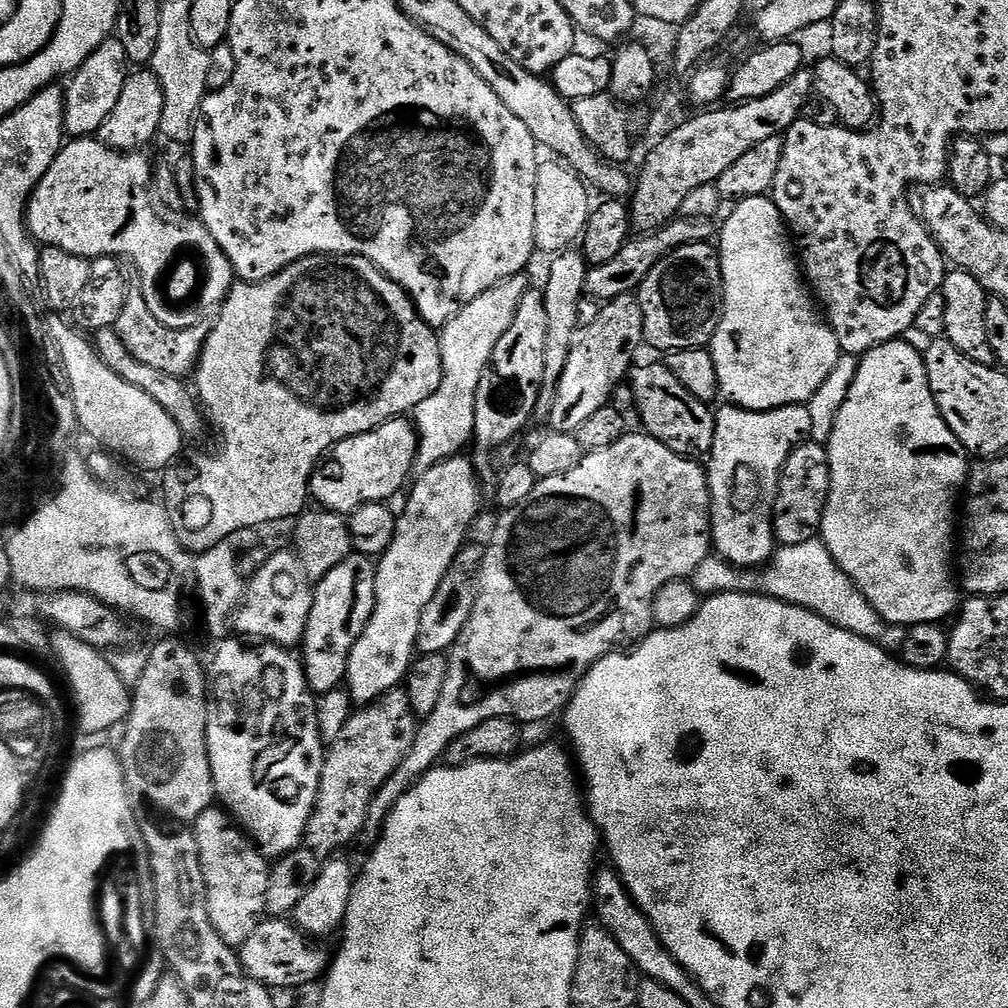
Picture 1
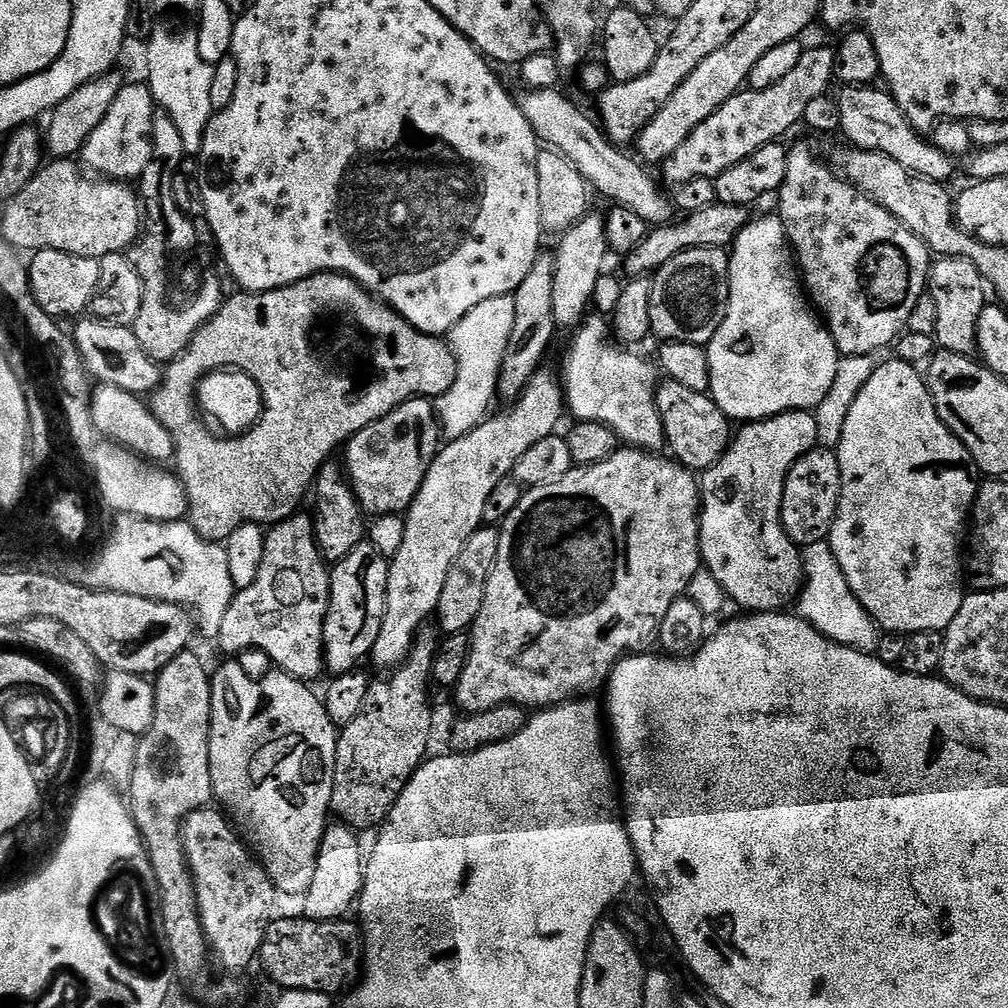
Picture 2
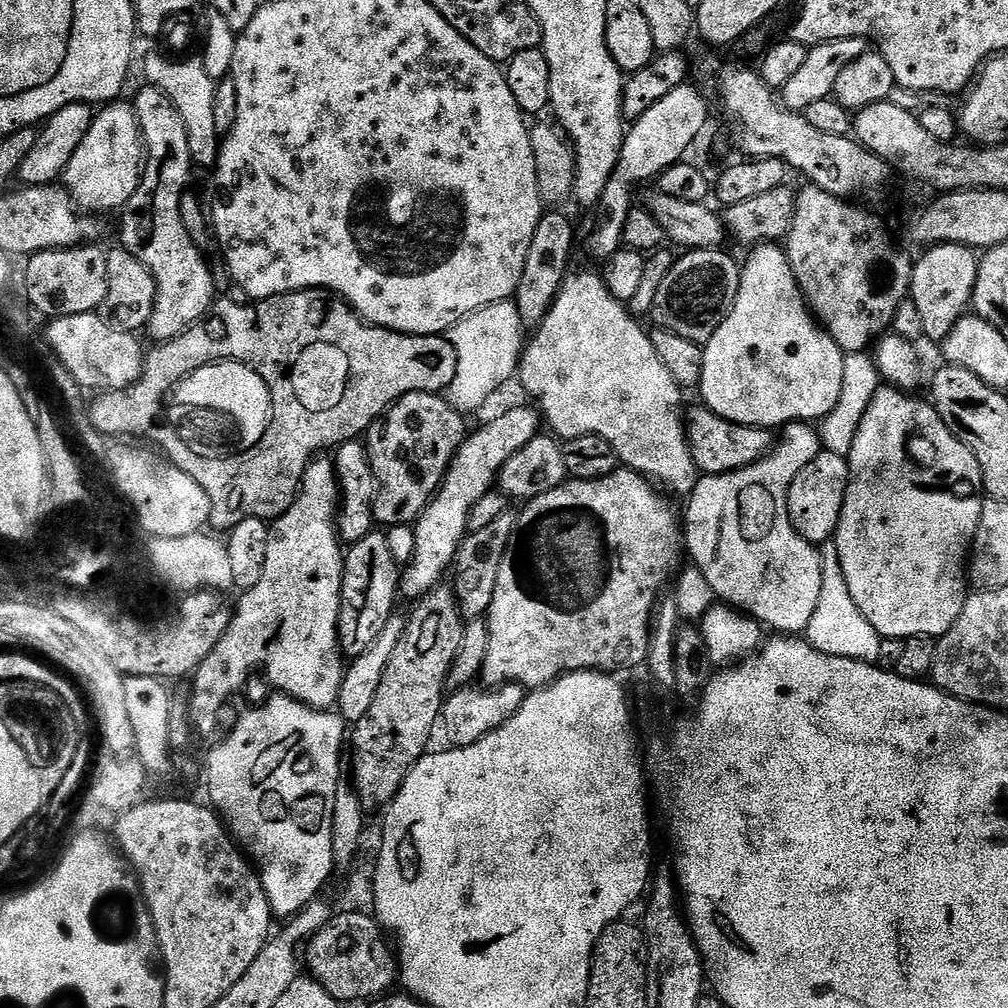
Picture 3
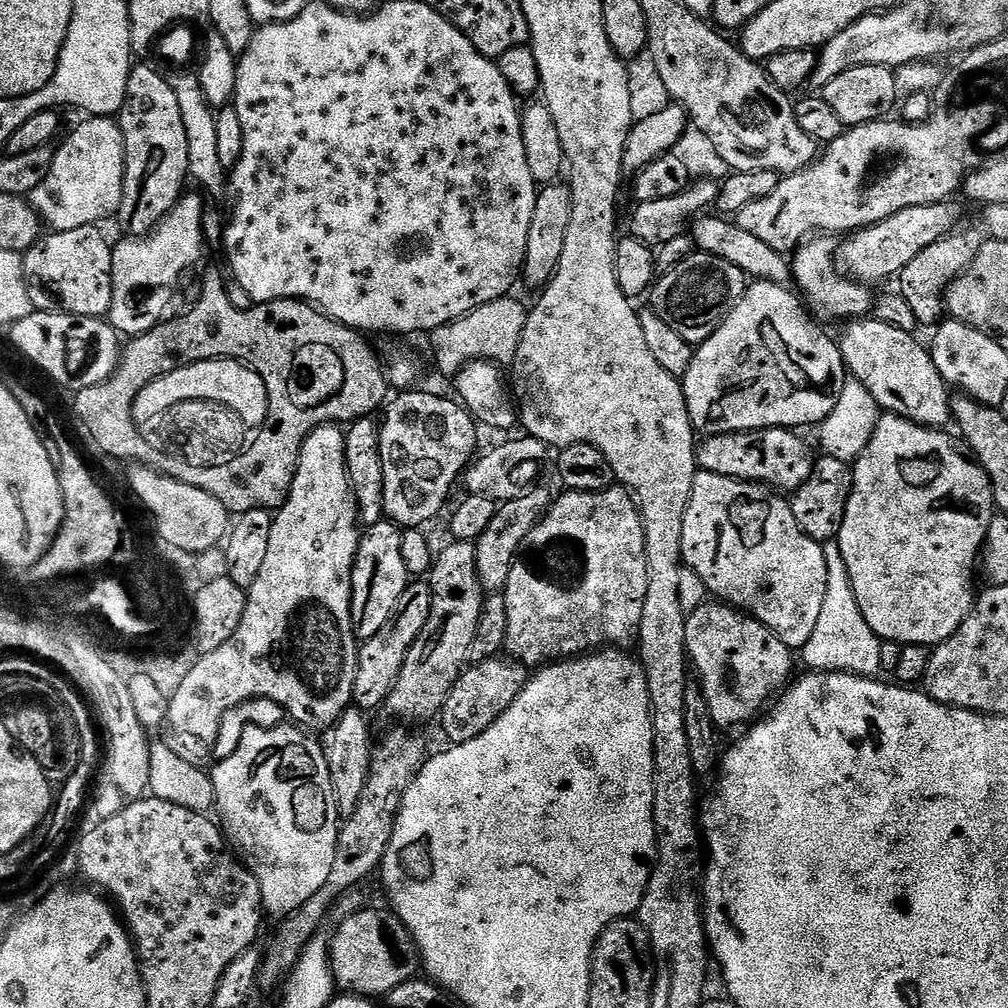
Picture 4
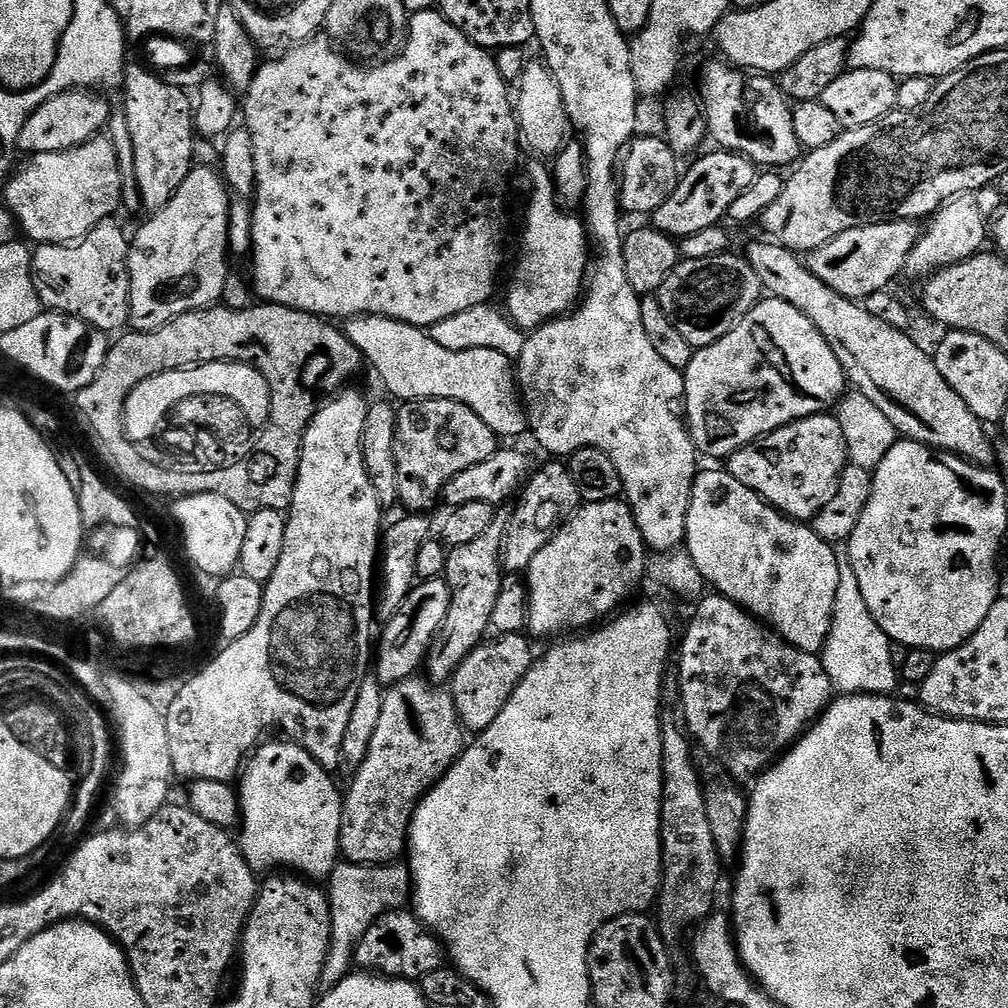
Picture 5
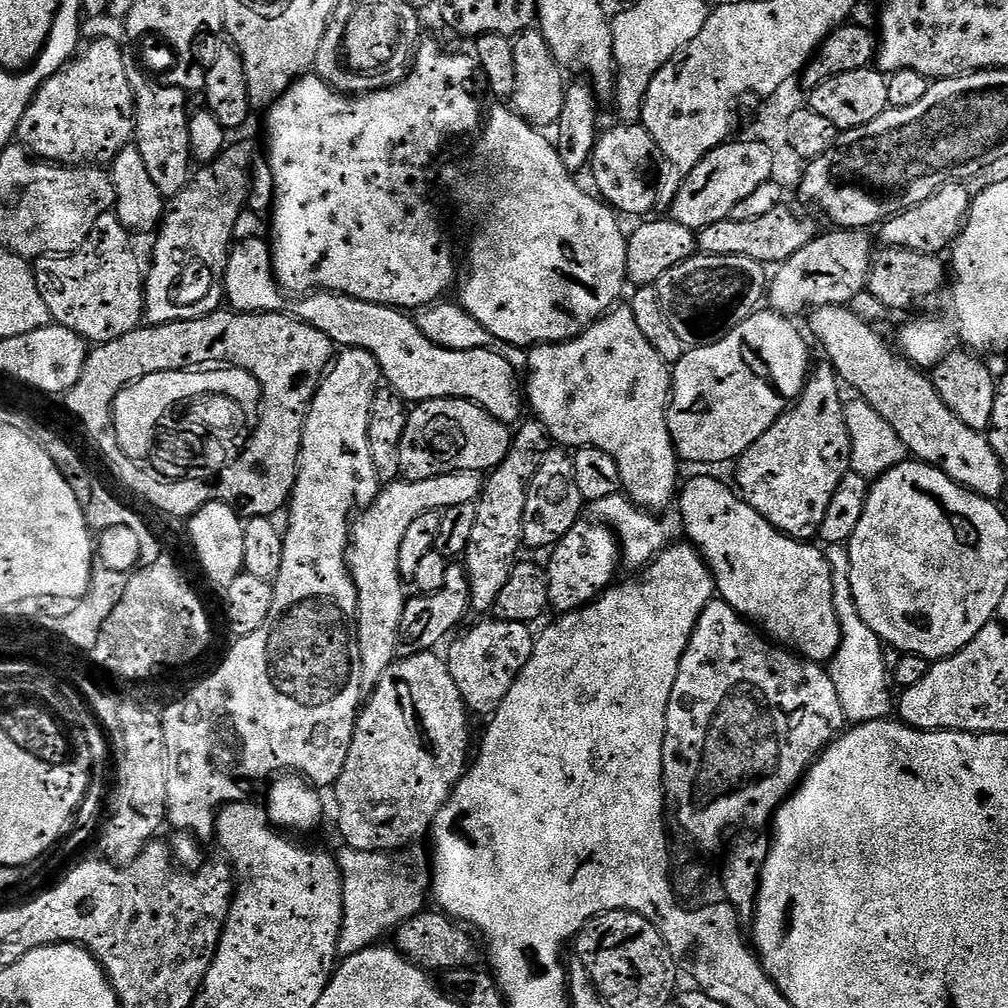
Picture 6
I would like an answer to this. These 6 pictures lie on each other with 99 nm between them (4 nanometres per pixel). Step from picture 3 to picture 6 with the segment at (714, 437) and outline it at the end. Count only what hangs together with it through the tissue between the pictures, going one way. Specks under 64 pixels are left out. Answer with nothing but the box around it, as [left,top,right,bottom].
[734,362,852,542]

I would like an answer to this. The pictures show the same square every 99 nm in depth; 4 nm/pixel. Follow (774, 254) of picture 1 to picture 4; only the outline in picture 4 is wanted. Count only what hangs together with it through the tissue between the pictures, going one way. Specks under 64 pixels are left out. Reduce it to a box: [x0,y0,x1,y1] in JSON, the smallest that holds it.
[682,279,846,437]

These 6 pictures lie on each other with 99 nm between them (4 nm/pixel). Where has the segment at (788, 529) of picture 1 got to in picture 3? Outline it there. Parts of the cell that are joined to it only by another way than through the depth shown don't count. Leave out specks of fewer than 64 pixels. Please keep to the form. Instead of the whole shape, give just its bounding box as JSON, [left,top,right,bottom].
[788,451,847,546]

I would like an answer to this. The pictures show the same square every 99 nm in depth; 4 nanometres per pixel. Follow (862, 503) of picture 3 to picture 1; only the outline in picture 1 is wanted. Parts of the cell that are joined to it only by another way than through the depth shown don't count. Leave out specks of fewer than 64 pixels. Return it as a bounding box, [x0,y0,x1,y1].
[819,338,970,626]

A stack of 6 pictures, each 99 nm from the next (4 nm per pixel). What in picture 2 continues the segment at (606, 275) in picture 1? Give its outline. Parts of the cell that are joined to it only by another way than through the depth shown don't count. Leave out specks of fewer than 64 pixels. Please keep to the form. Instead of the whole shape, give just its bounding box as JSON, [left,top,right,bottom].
[623,203,750,278]

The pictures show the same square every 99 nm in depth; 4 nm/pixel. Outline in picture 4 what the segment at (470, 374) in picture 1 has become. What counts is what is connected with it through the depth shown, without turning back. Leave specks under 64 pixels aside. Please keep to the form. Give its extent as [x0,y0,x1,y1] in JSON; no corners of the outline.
[432,295,529,377]

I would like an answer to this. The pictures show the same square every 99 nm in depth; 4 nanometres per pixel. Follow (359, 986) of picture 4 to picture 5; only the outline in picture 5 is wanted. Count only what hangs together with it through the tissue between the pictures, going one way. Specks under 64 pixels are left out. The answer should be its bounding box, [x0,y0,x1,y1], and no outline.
[354,910,446,982]

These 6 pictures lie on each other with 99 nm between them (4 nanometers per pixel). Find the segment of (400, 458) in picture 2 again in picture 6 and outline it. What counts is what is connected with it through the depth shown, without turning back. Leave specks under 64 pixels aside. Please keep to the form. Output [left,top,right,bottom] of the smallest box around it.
[401,399,513,480]

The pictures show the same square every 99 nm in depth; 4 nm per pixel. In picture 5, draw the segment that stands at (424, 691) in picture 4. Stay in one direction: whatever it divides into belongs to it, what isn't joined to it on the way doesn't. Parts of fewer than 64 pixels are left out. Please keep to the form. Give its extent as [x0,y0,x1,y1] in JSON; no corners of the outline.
[426,522,504,681]

